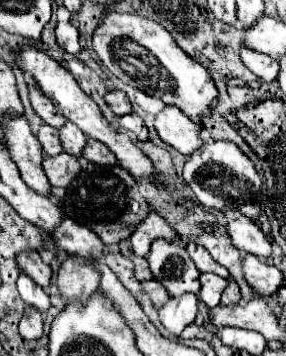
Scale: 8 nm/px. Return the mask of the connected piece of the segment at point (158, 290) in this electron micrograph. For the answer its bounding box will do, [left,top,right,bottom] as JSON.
[143,279,169,309]

